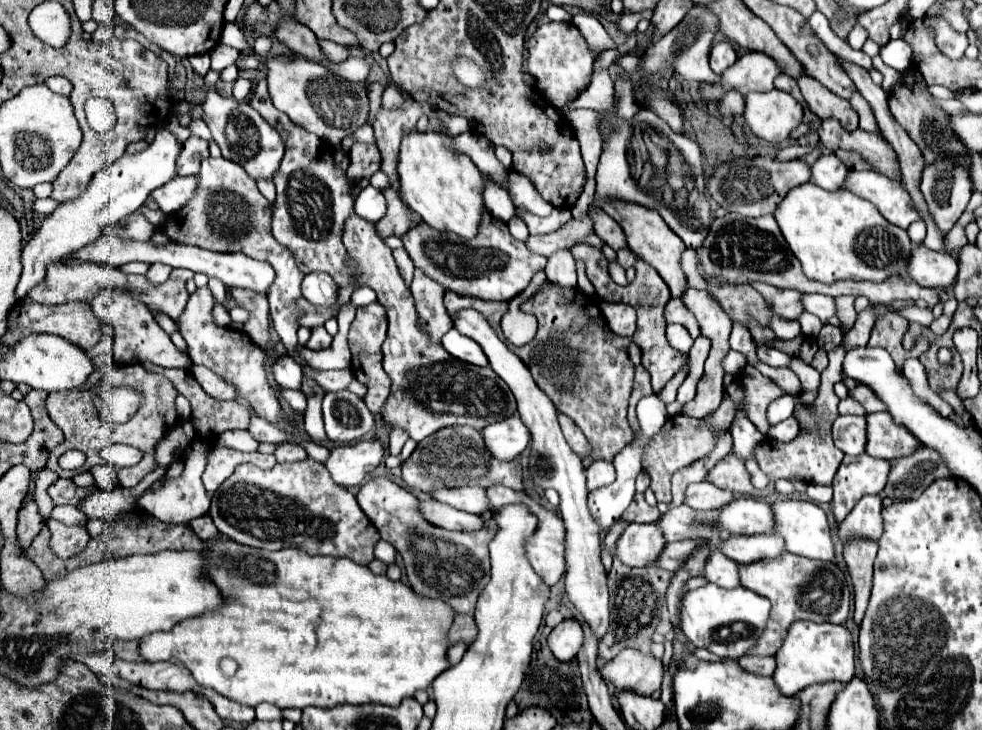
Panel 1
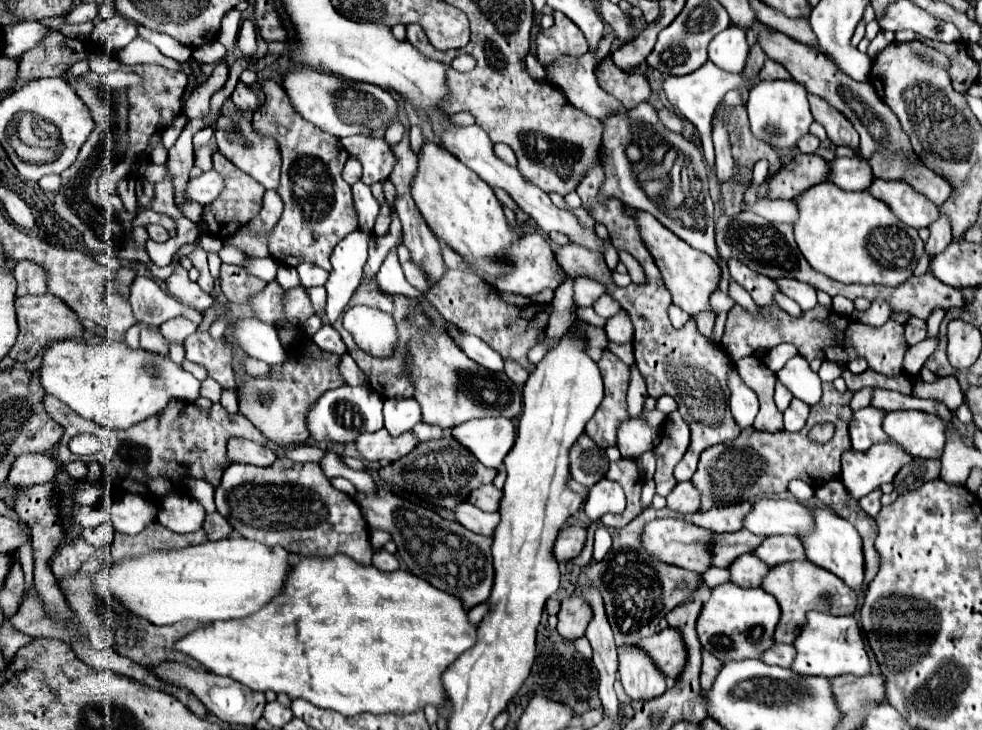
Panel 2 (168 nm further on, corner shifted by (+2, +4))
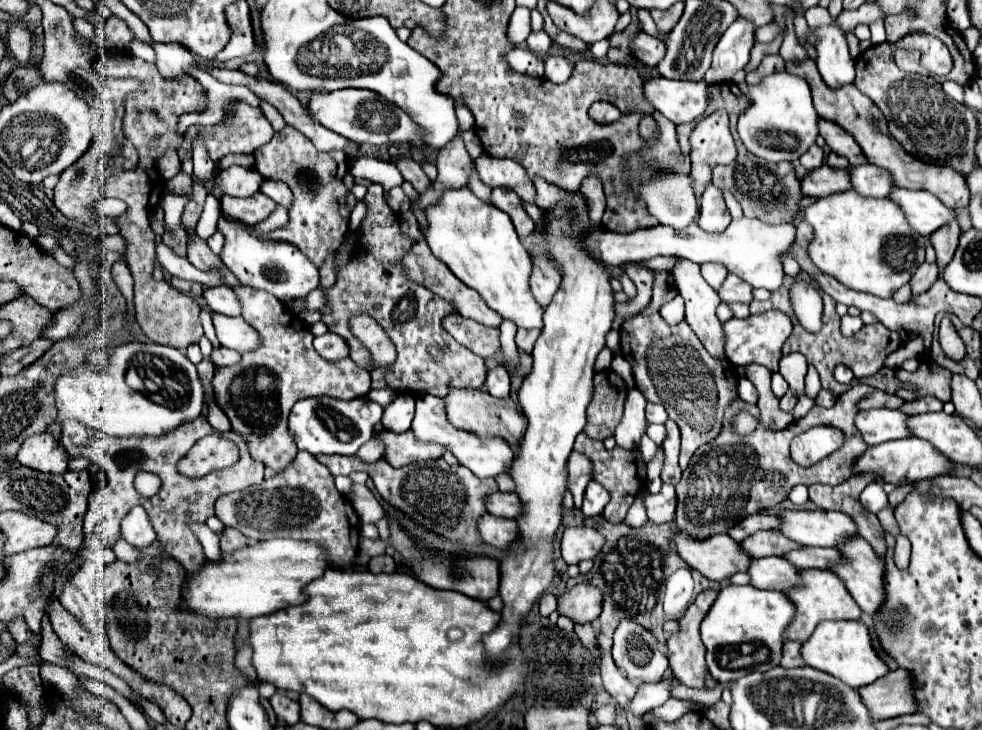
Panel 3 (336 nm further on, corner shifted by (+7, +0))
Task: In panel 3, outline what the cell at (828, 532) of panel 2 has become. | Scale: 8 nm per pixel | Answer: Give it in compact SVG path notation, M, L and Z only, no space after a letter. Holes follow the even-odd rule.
M861 537L847 541L847 545L841 545L839 551L845 561L843 565L833 567L833 571L843 579L857 605L873 617L885 601L883 557L879 557Z

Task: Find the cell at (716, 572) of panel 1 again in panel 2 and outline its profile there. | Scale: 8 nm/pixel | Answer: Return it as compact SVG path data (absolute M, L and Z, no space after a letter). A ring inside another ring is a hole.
M742 555L736 561L732 561L732 565L728 567L730 571L730 581L740 585L740 587L758 587L762 577L768 573L768 565L762 563L760 559L756 559L754 555Z

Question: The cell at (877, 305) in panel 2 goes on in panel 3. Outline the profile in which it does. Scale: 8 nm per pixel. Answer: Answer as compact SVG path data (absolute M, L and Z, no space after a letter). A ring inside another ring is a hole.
M843 315L843 317L841 317L841 333L843 333L843 335L851 337L851 335L855 335L861 327L863 327L863 321L861 321L859 317L851 317L851 315Z

